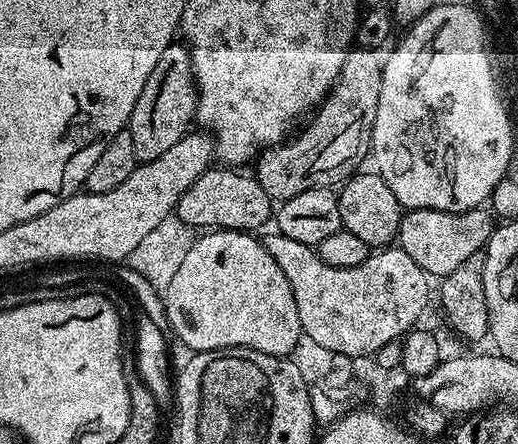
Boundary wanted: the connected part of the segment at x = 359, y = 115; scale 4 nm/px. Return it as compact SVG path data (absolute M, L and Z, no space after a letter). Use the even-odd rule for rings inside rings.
M350 48L329 96L308 118L309 126L298 128L288 139L260 150L255 176L274 202L291 199L299 191L340 186L358 172L357 164L371 153L385 59L386 54L379 49Z

